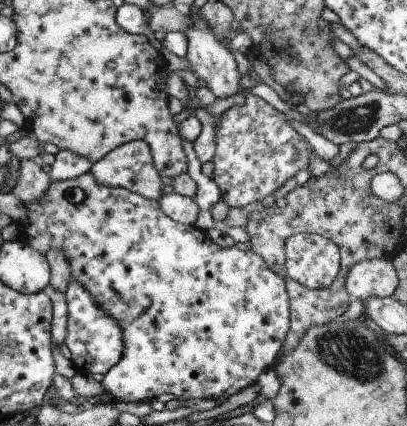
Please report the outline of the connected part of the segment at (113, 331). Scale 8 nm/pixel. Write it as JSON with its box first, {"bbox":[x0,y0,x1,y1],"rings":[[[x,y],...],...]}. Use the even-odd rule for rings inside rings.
{"bbox":[65,279,126,375],"rings":[[[74,279],[69,283],[66,299],[69,310],[69,334],[65,342],[72,353],[71,361],[75,369],[83,375],[106,374],[123,358],[123,350],[126,348],[123,341],[123,330],[115,319],[99,307],[87,289]]]}

